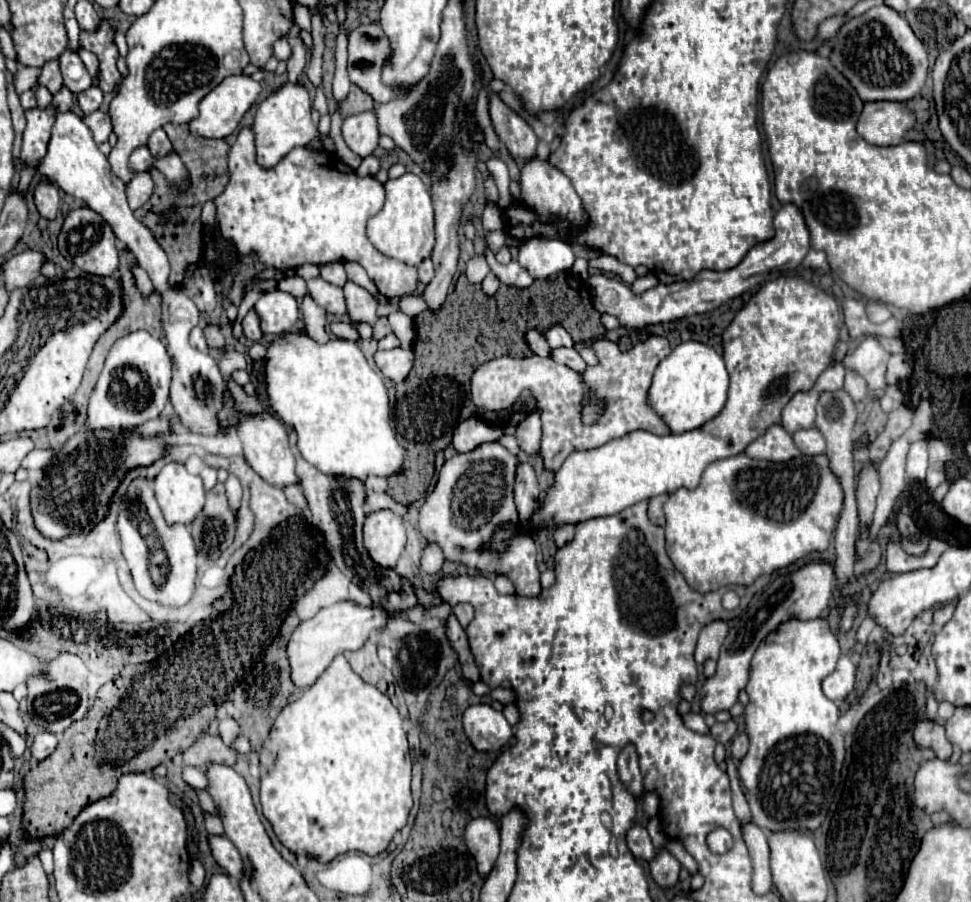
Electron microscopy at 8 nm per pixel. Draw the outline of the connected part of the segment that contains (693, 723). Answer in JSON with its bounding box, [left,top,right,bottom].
[683,712,709,734]

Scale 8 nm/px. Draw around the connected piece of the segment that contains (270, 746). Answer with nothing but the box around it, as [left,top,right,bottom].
[261,656,413,862]

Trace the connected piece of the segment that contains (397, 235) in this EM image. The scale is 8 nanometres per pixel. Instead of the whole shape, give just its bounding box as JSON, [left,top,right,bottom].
[367,172,435,264]

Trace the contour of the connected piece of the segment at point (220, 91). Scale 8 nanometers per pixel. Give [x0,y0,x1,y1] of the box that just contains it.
[189,76,261,138]

